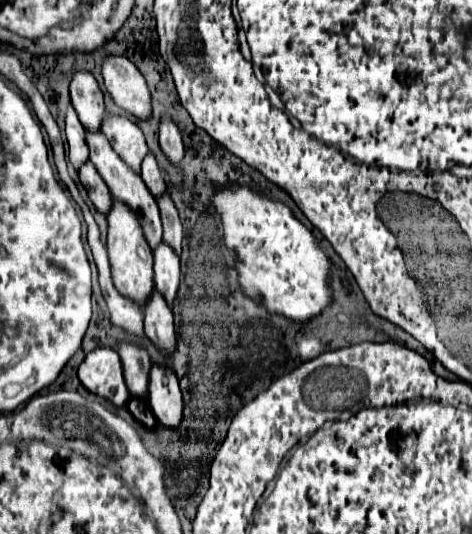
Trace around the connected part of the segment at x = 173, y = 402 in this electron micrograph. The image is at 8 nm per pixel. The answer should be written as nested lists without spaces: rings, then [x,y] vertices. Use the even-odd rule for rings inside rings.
[[[151,364],[149,406],[163,426],[177,426],[183,414],[183,400],[173,368]]]

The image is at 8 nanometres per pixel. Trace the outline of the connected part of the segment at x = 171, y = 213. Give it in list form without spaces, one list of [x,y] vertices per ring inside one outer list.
[[[165,190],[161,196],[157,196],[157,204],[161,210],[161,220],[163,220],[163,240],[173,244],[173,250],[179,254],[181,240],[183,240],[183,228],[181,228],[177,208],[169,196],[169,190]]]

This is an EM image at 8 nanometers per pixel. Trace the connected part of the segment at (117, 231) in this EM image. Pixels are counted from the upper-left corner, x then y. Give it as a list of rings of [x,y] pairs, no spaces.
[[[113,198],[113,206],[107,214],[109,222],[109,234],[107,234],[107,250],[109,250],[109,262],[111,262],[111,274],[117,290],[121,294],[133,298],[139,306],[143,306],[145,296],[149,296],[149,288],[153,288],[153,254],[145,240],[145,234],[141,230],[141,220],[125,202]]]

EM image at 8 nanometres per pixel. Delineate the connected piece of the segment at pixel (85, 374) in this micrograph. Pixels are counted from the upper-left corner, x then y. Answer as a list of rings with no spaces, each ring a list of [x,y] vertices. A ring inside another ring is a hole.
[[[109,346],[95,348],[85,356],[79,366],[79,380],[89,392],[111,400],[115,406],[127,404],[131,396],[123,380],[119,354]]]

